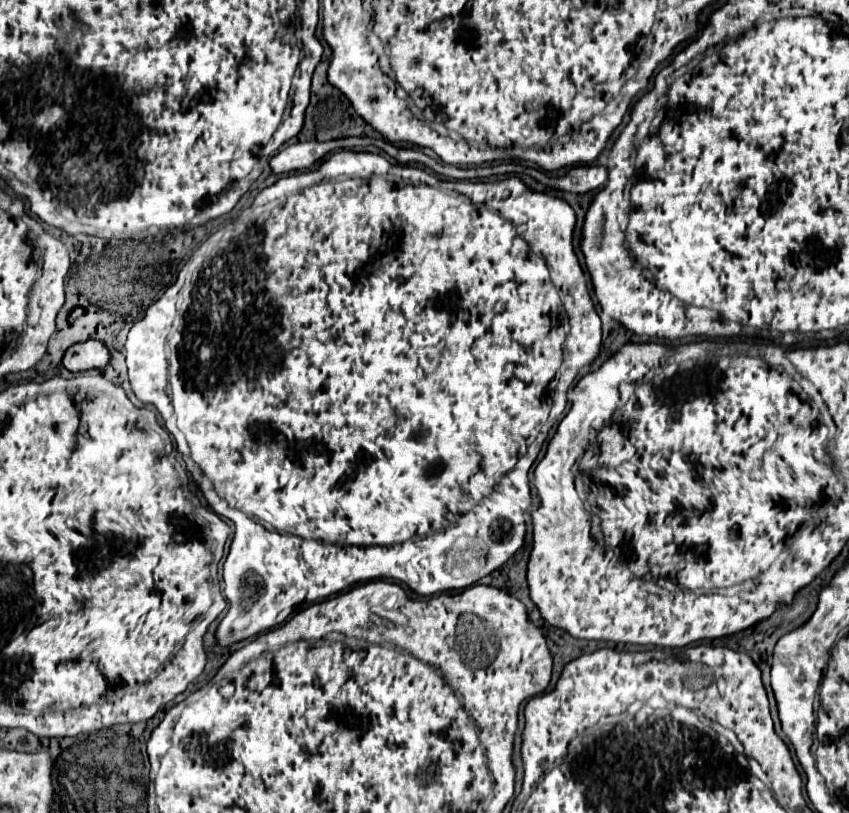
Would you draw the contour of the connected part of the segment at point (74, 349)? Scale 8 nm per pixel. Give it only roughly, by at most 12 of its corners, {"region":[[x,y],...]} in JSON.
{"region":[[100,340],[74,344],[66,350],[70,372],[102,370],[110,350]]}

